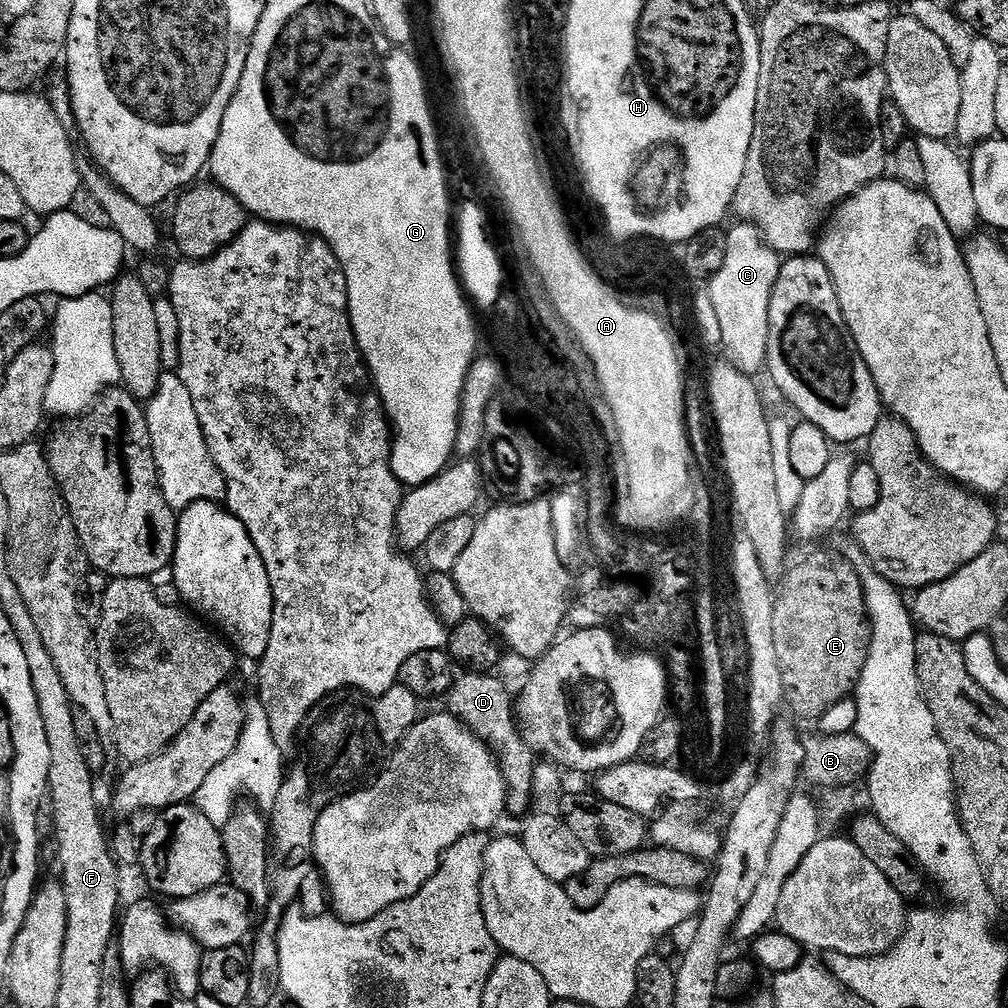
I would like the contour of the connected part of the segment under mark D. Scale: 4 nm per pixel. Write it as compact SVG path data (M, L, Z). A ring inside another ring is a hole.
M465 671L457 675L456 681L452 683L446 703L447 711L457 716L495 756L508 787L507 811L511 815L513 812L514 815L523 817L529 811L527 808L531 806L532 800L534 801L532 787L538 756L520 733L520 721L516 718L513 693L512 696L508 693L507 686L496 674Z

